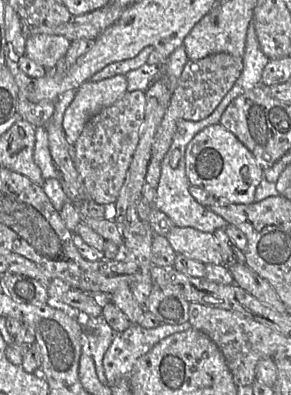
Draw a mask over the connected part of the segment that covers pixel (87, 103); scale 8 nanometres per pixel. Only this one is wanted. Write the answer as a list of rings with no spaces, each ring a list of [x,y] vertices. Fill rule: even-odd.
[[[122,74],[96,82],[88,80],[80,85],[63,116],[62,129],[68,143],[73,145],[86,123],[126,92],[127,79]]]

